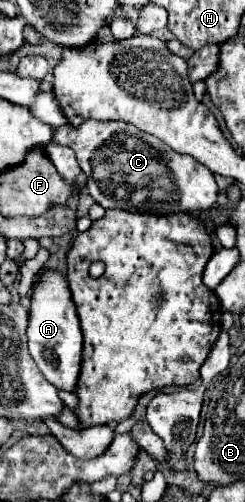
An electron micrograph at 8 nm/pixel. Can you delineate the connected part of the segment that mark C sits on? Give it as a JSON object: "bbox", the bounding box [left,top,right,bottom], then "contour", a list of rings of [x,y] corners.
{"bbox":[52,119,218,215],"contour":[[[88,119],[78,127],[58,127],[54,131],[52,143],[66,145],[74,149],[80,169],[88,175],[88,193],[92,199],[104,209],[124,209],[132,213],[148,213],[148,215],[172,215],[172,213],[200,213],[206,209],[218,209],[218,185],[214,181],[214,173],[198,163],[190,155],[180,155],[172,151],[164,141],[154,135],[148,135],[134,125],[122,121],[94,121]]]}

